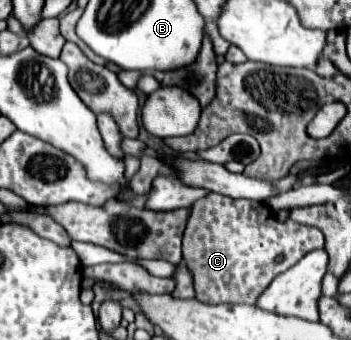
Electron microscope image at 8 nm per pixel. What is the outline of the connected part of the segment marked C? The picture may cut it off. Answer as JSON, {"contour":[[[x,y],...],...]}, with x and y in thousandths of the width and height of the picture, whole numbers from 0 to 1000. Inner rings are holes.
{"contour":[[[598,568],[581,585],[564,585],[547,603],[547,626],[536,644],[536,668],[524,679],[524,768],[553,815],[558,879],[575,891],[707,891],[724,897],[735,868],[775,832],[775,821],[809,803],[821,785],[843,779],[872,744],[923,726],[923,691],[895,668],[872,668],[815,644],[809,656],[792,650],[781,632],[764,626],[752,597],[729,597],[712,585],[650,585],[644,574]],[[809,750],[803,774],[786,774],[786,756]]]}

